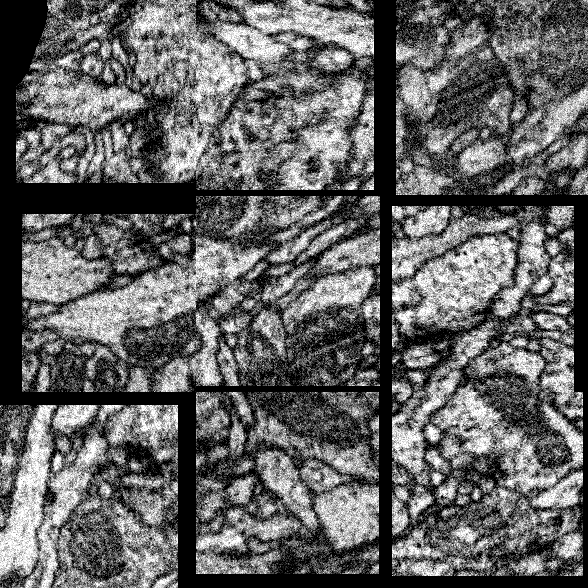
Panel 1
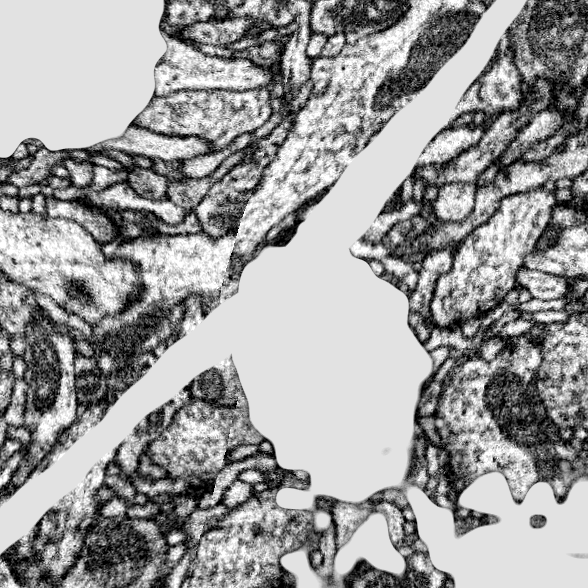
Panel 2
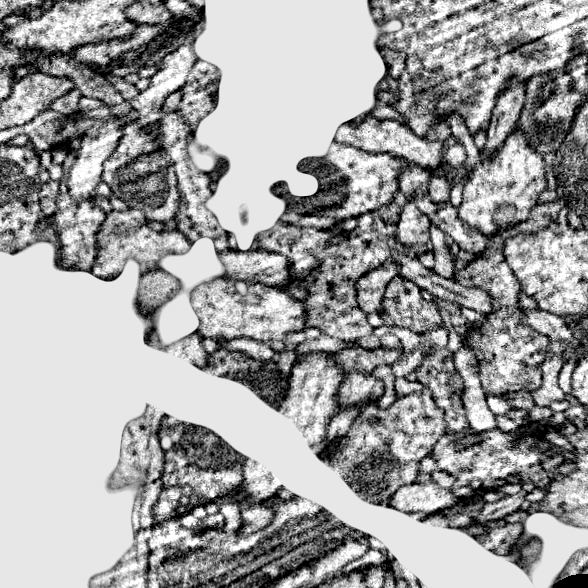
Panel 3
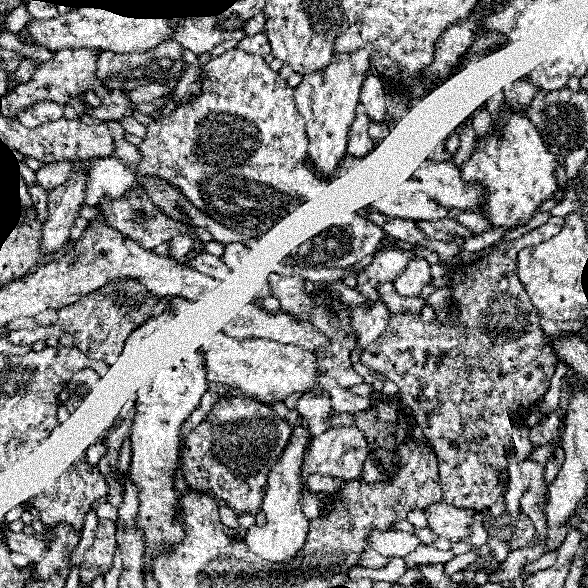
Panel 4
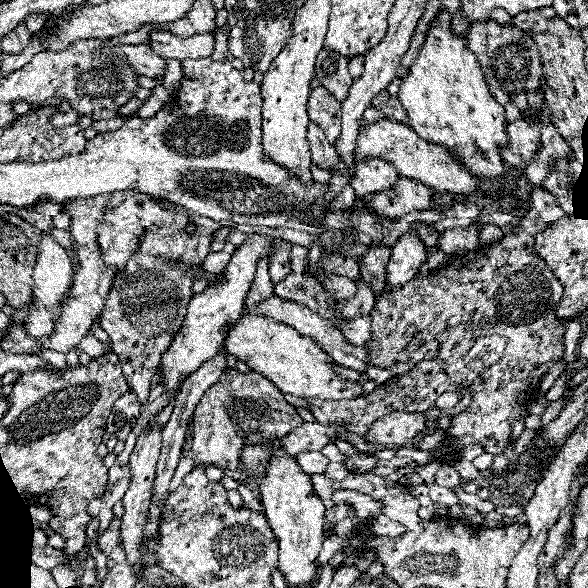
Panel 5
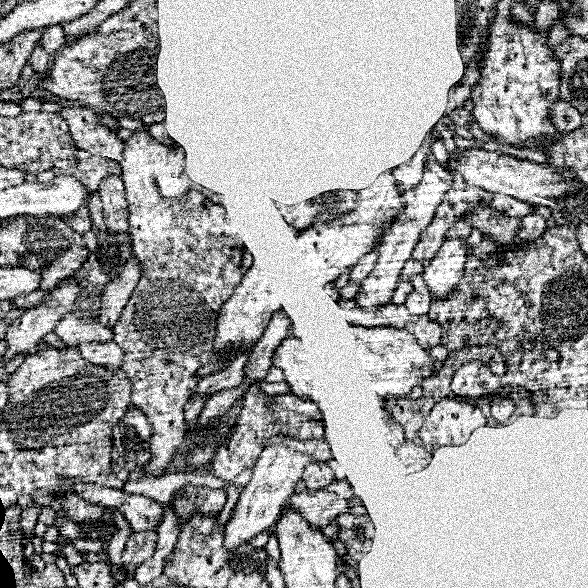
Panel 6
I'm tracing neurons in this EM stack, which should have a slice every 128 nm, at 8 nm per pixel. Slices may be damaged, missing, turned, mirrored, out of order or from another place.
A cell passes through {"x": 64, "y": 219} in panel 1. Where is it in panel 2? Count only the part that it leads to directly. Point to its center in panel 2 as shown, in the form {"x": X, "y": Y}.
{"x": 41, "y": 170}

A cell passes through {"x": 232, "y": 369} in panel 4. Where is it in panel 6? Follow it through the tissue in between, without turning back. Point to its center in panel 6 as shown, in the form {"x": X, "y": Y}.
{"x": 388, "y": 362}

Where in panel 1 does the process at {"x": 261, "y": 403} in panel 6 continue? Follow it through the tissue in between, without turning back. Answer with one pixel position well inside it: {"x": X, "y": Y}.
{"x": 169, "y": 429}

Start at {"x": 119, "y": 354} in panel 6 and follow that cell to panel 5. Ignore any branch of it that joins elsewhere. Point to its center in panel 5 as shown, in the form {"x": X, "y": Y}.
{"x": 90, "y": 344}

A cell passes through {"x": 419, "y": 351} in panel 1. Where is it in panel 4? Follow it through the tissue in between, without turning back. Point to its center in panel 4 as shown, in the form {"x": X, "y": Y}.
{"x": 342, "y": 453}

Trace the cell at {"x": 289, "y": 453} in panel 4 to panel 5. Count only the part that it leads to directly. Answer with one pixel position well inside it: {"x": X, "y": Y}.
{"x": 299, "y": 518}

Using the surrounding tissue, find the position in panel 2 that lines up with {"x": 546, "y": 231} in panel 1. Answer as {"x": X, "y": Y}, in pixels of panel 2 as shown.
{"x": 571, "y": 185}

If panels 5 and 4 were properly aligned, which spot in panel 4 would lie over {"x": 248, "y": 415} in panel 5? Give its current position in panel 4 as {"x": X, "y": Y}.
{"x": 247, "y": 445}

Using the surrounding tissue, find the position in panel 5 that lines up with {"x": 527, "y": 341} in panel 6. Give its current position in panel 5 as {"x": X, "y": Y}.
{"x": 479, "y": 336}

